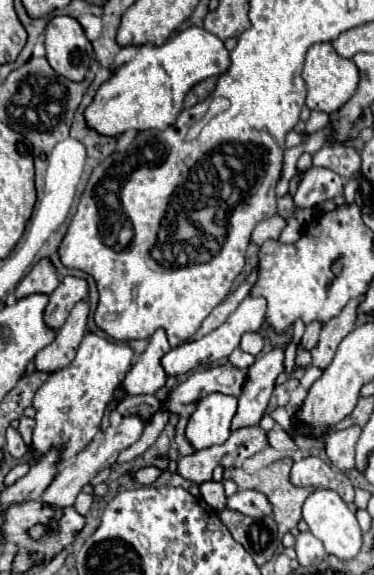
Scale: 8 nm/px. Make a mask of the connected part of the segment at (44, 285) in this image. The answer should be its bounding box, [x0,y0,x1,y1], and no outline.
[16,257,60,299]

